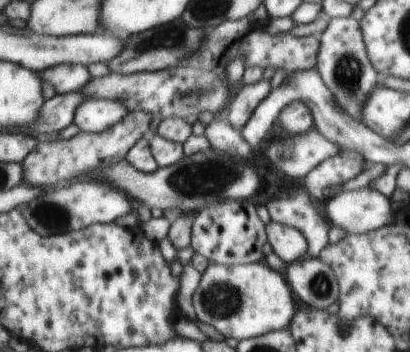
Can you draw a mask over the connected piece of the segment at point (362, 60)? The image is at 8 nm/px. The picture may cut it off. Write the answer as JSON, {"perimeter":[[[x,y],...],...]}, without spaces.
{"perimeter":[[[330,18],[325,30],[319,36],[320,52],[316,53],[316,69],[323,84],[331,92],[335,104],[339,110],[345,110],[345,114],[353,120],[361,121],[361,108],[363,100],[367,100],[367,94],[375,87],[376,70],[368,58],[365,50],[363,34],[360,23],[354,18]]]}

